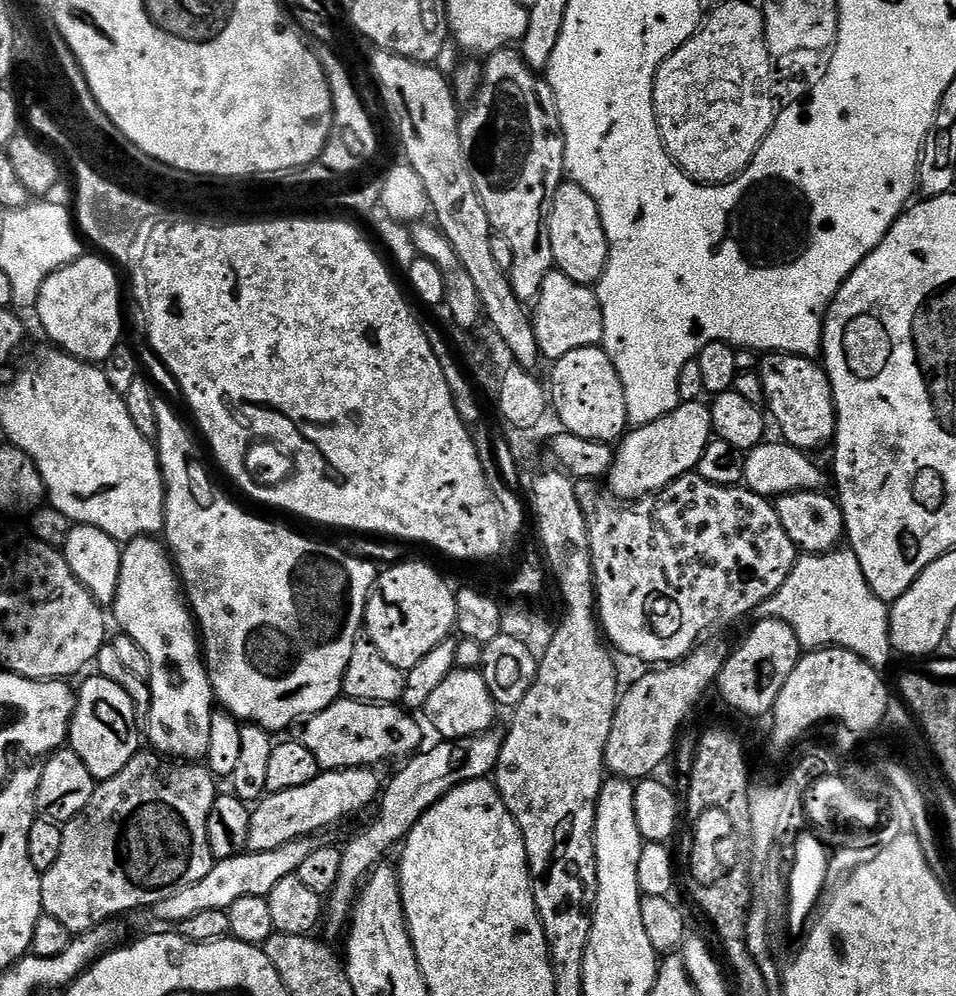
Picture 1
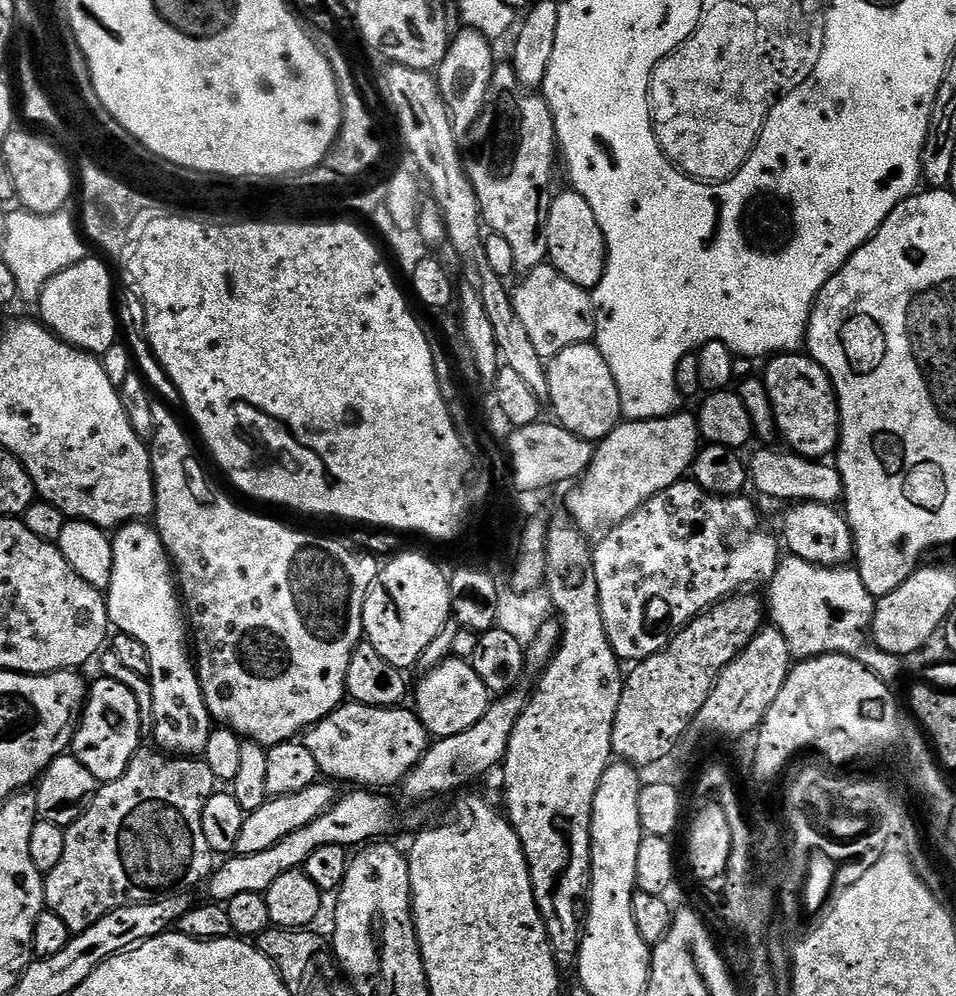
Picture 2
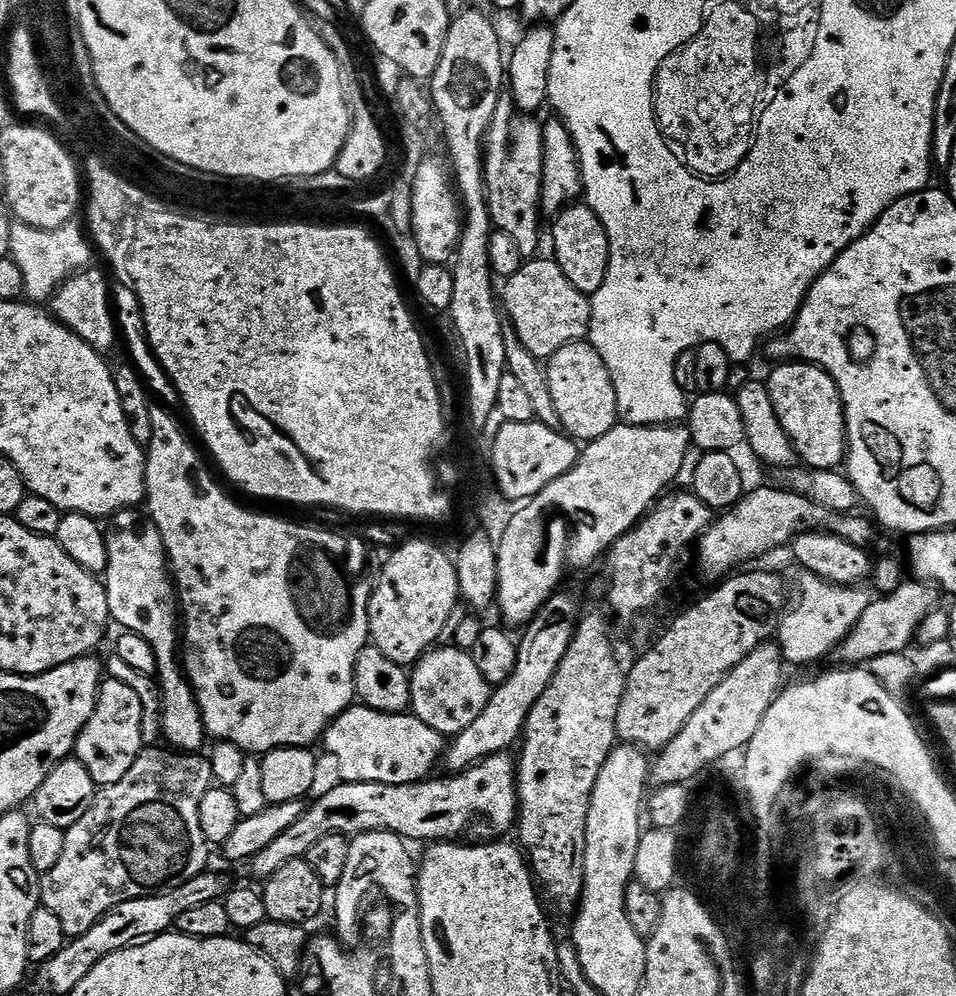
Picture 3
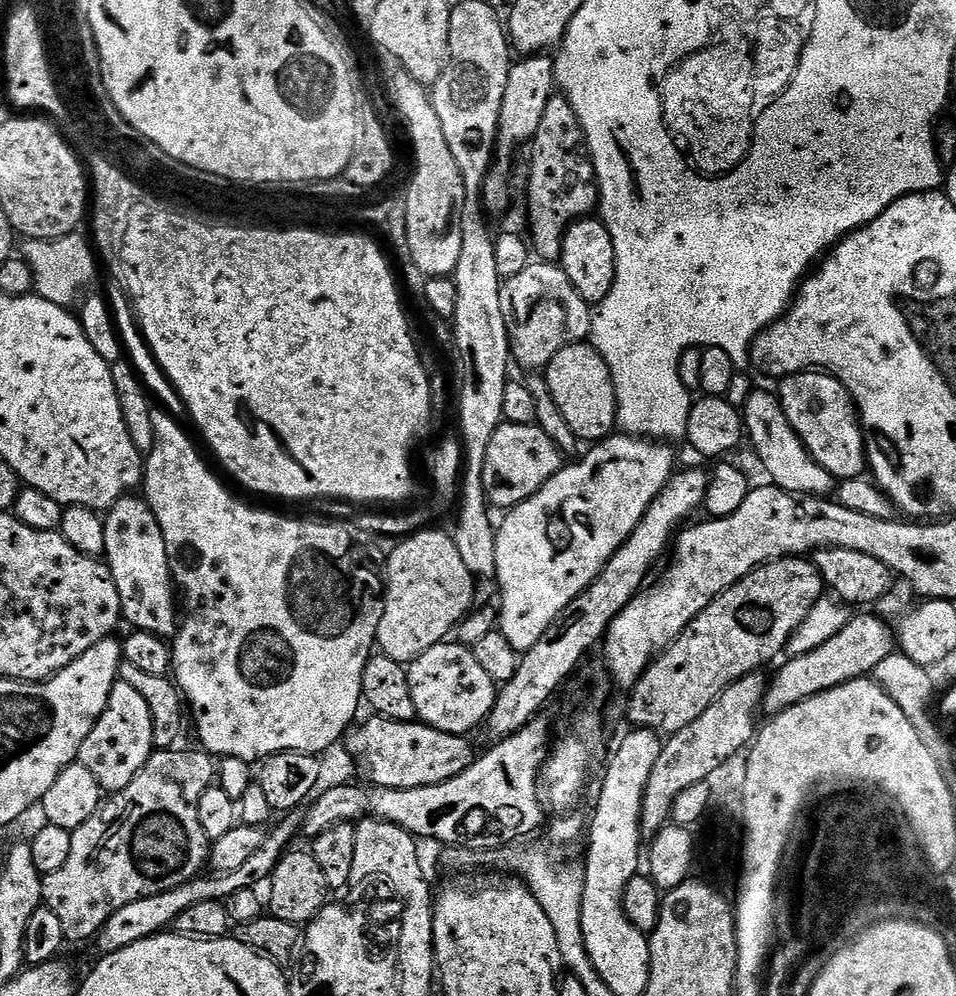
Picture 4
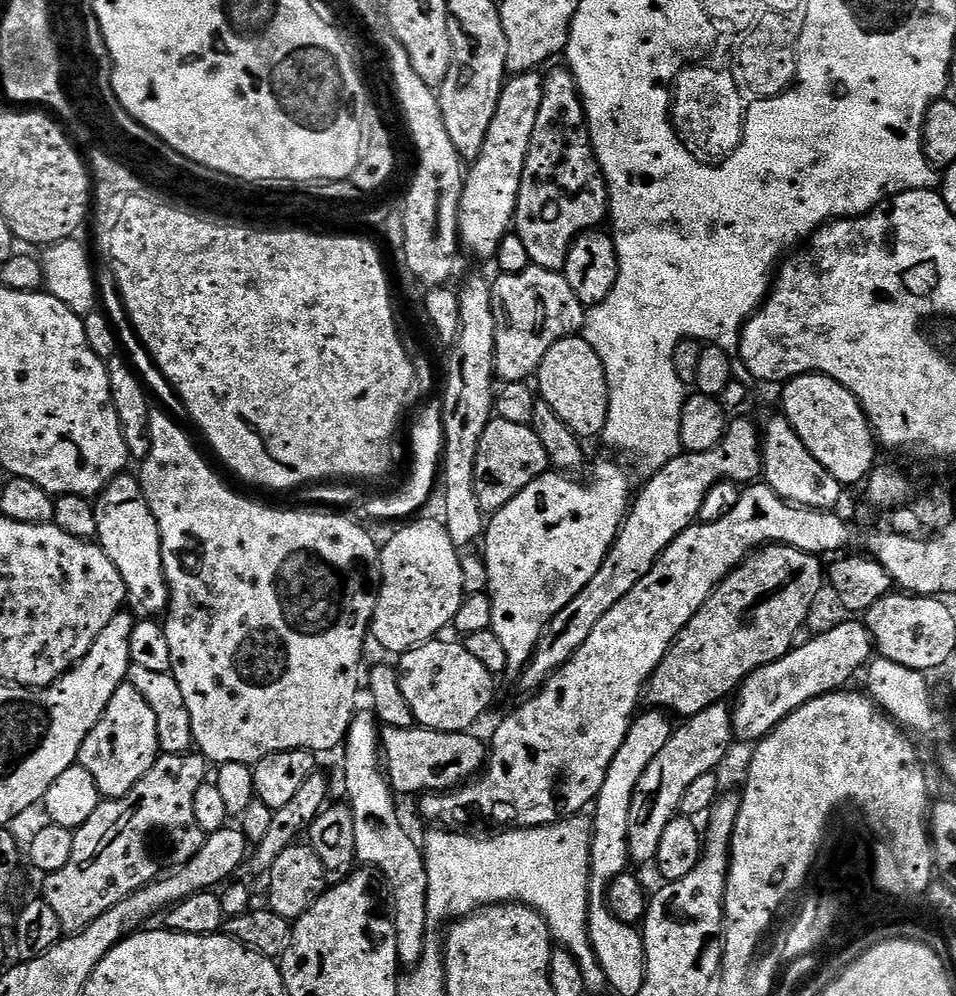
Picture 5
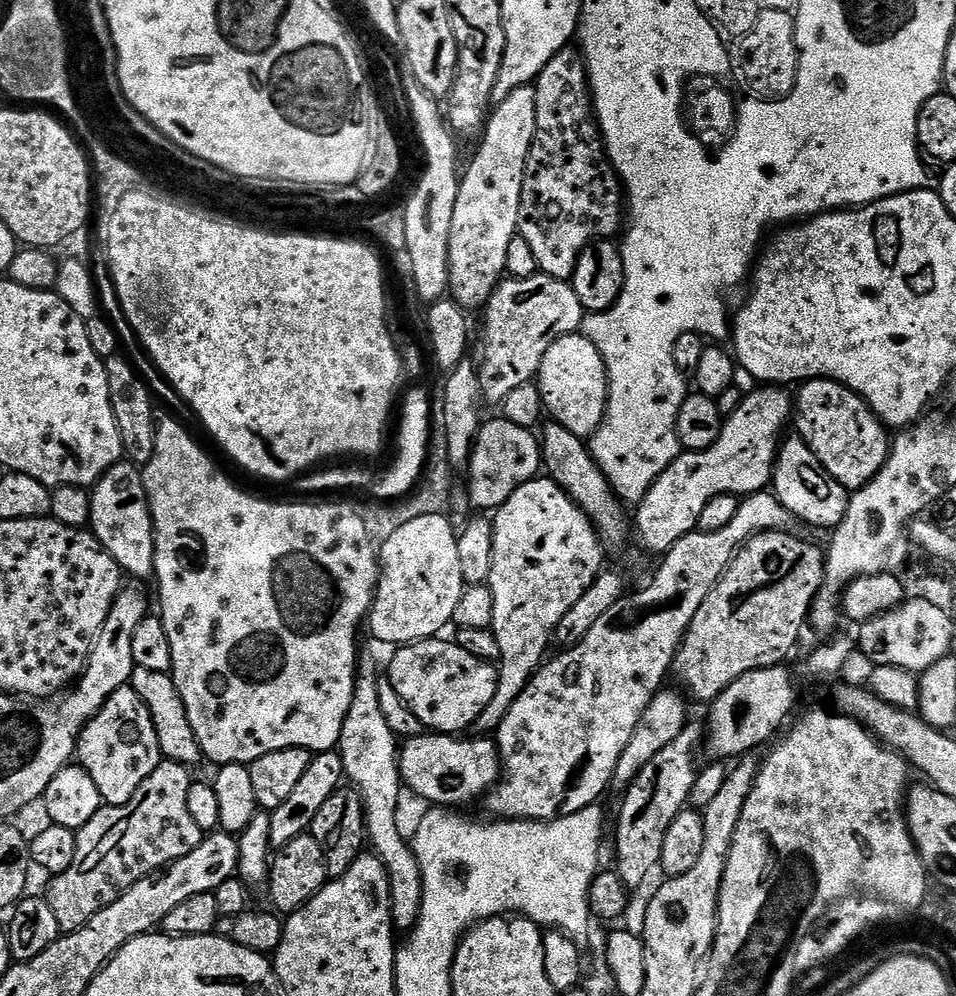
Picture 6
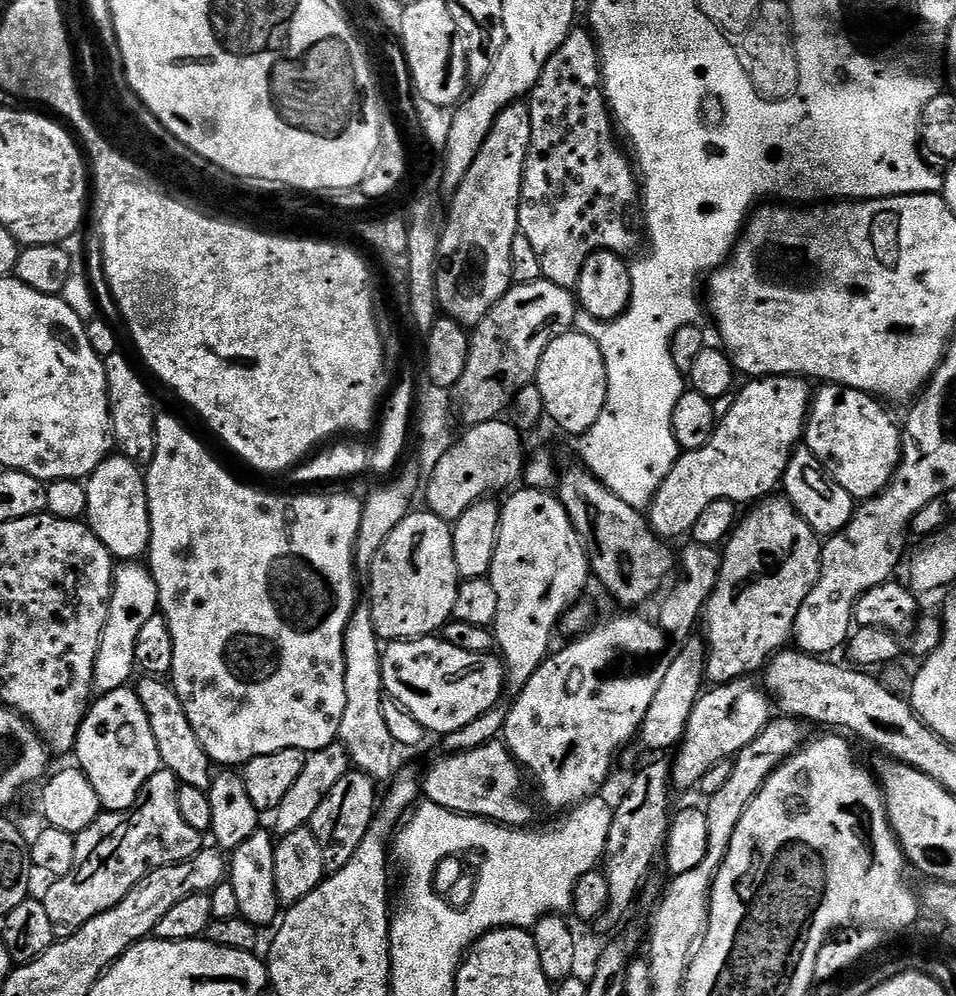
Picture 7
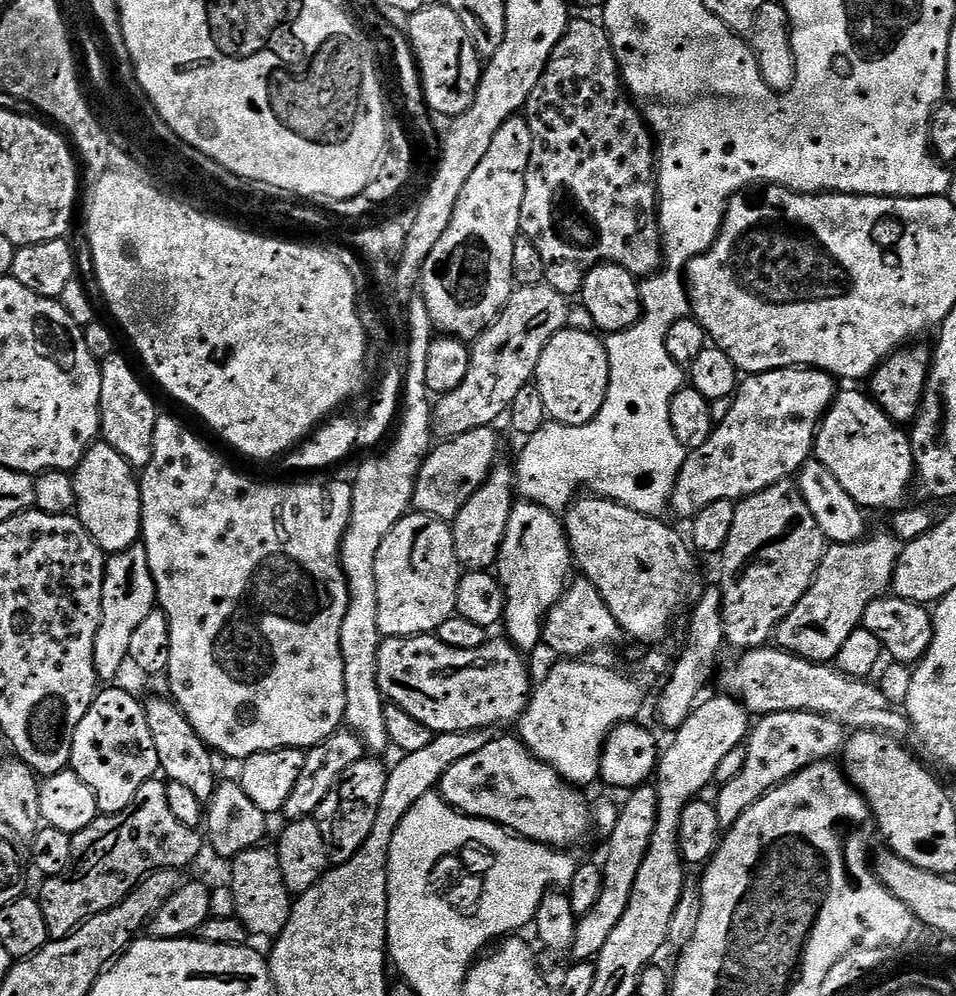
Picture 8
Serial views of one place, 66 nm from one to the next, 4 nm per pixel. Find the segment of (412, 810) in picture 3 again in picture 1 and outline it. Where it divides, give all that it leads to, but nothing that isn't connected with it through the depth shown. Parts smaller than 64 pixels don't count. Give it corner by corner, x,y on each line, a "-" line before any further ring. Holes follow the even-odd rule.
323,835
303,836
294,842
286,842
286,846
278,846
278,850
262,850
254,852
245,850
225,860
216,860
210,874
202,878
202,882
194,882
194,886
186,886
186,890
178,890
178,894
170,894
162,902
153,904
150,912
161,920
164,926
179,926
186,918
194,918
194,914
202,914
202,910
227,910
238,902
238,898
263,896
267,898
270,890
282,882
282,878
294,876
298,866
314,850
325,847

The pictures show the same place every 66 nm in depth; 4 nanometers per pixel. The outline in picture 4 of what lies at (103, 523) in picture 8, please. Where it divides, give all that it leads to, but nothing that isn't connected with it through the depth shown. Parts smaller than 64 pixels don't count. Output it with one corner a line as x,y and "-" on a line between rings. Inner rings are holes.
129,494
107,509
103,521
106,534
104,556
108,569
112,571
114,586
118,586
123,619
129,620
135,631
165,638
175,637
178,600
174,595
172,571
168,565
166,538
162,538
162,526
158,526
158,518
152,508
139,495

